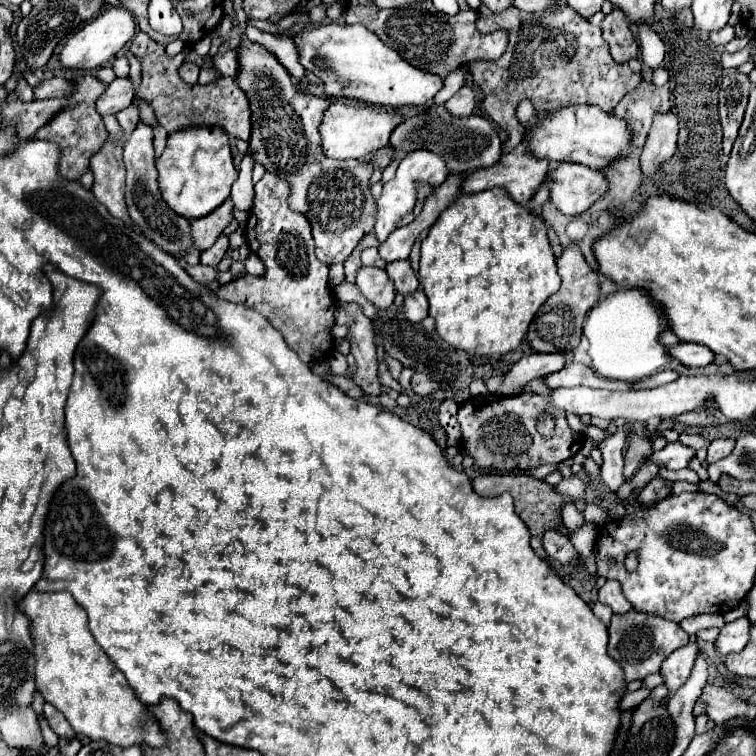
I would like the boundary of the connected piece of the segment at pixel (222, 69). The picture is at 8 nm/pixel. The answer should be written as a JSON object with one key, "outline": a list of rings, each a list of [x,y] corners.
{"outline":[[[219,49],[219,53],[213,57],[215,67],[219,69],[219,73],[223,77],[233,77],[237,79],[239,75],[239,59],[237,59],[237,51],[235,49]]]}

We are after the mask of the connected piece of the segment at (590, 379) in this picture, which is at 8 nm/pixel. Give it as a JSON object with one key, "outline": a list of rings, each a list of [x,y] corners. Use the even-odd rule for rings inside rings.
{"outline":[[[577,363],[565,365],[561,371],[551,373],[549,377],[545,377],[545,381],[547,381],[547,385],[551,389],[557,389],[557,387],[579,387],[579,385],[593,387],[593,389],[615,389],[615,385],[613,385],[615,381],[603,379],[603,377],[595,375],[591,367],[577,365]]]}

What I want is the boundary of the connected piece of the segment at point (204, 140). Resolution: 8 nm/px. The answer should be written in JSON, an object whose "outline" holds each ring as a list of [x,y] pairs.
{"outline":[[[183,129],[167,139],[167,147],[157,161],[159,189],[165,203],[189,221],[215,211],[231,193],[231,185],[239,177],[233,165],[229,137],[223,129]]]}

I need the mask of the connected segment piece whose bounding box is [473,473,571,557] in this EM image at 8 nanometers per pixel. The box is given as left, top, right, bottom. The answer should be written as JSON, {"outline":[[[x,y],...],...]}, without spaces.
{"outline":[[[485,473],[485,475],[479,475],[479,477],[473,479],[473,489],[475,489],[475,493],[479,493],[483,497],[495,497],[495,495],[501,495],[503,491],[511,493],[513,499],[515,499],[517,515],[523,519],[523,523],[531,531],[531,547],[533,547],[533,551],[539,557],[547,557],[547,553],[543,549],[543,543],[541,543],[543,531],[557,527],[559,517],[561,517],[561,507],[567,501],[571,501],[569,497],[559,495],[551,485],[539,481],[539,479],[531,477],[531,475],[487,475]]]}

